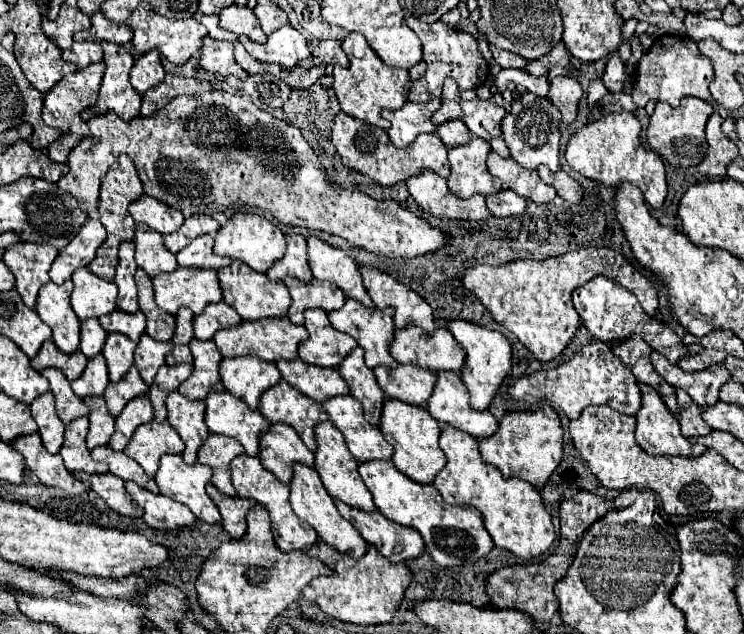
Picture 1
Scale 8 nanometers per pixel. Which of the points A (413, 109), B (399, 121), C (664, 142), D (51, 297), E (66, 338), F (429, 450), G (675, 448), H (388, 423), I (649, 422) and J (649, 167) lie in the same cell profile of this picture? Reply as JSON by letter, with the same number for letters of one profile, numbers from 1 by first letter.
{"A":1,"B":1,"C":2,"D":3,"E":3,"F":4,"G":5,"H":4,"I":5,"J":6}

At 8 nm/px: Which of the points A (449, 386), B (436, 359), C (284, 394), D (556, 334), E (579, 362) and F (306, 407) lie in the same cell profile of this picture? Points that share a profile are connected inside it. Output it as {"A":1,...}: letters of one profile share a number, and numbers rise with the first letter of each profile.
{"A":1,"B":2,"C":3,"D":4,"E":5,"F":3}

